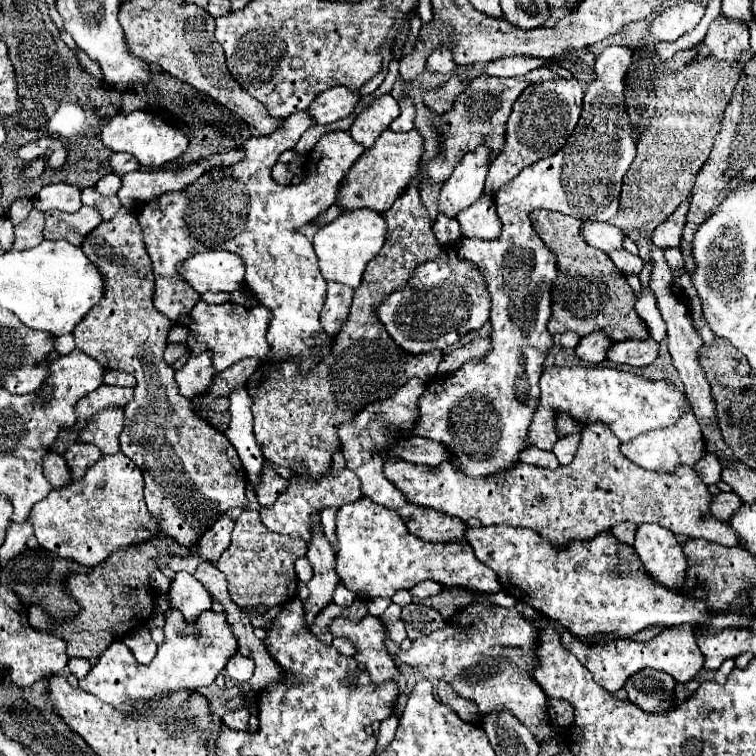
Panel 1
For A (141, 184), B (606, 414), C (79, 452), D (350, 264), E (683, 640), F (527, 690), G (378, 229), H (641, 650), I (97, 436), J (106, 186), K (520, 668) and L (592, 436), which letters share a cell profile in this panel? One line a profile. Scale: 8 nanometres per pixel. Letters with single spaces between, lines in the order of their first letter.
A
B
C
D G
E H
F K
I
J
L

